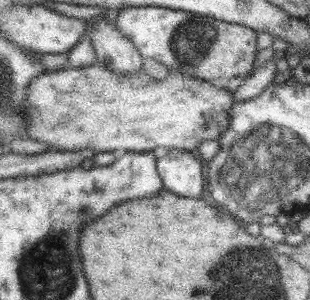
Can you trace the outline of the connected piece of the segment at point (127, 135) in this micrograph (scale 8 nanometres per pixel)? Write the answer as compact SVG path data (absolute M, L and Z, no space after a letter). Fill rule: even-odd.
M98 63L82 66L80 68L68 67L54 73L44 73L40 75L40 77L34 79L29 85L28 99L26 99L26 112L28 112L28 118L30 118L28 137L37 141L43 141L48 145L49 149L58 151L78 151L90 148L91 150L98 152L114 152L119 149L126 152L152 152L156 147L165 147L167 150L179 149L190 152L191 150L194 151L201 141L218 140L221 133L226 131L226 128L228 127L228 111L236 102L232 93L226 90L222 83L196 79L194 76L186 75L183 72L169 72L167 75L163 75L156 79L155 77L146 74L142 69L134 74L128 75L118 74Z

